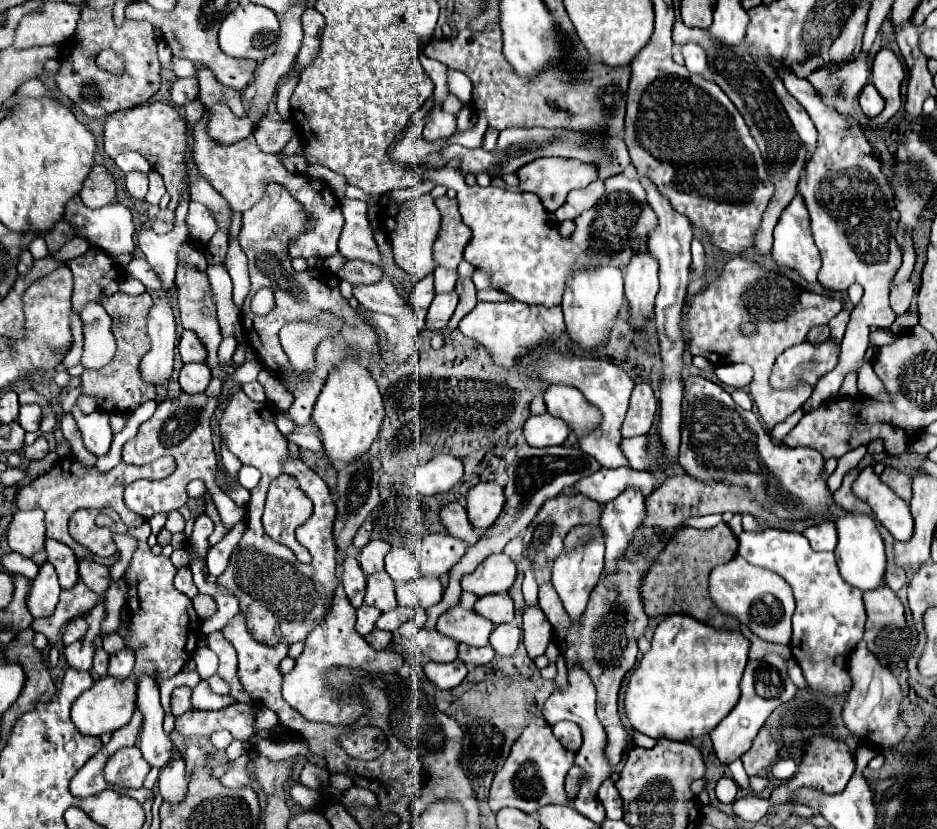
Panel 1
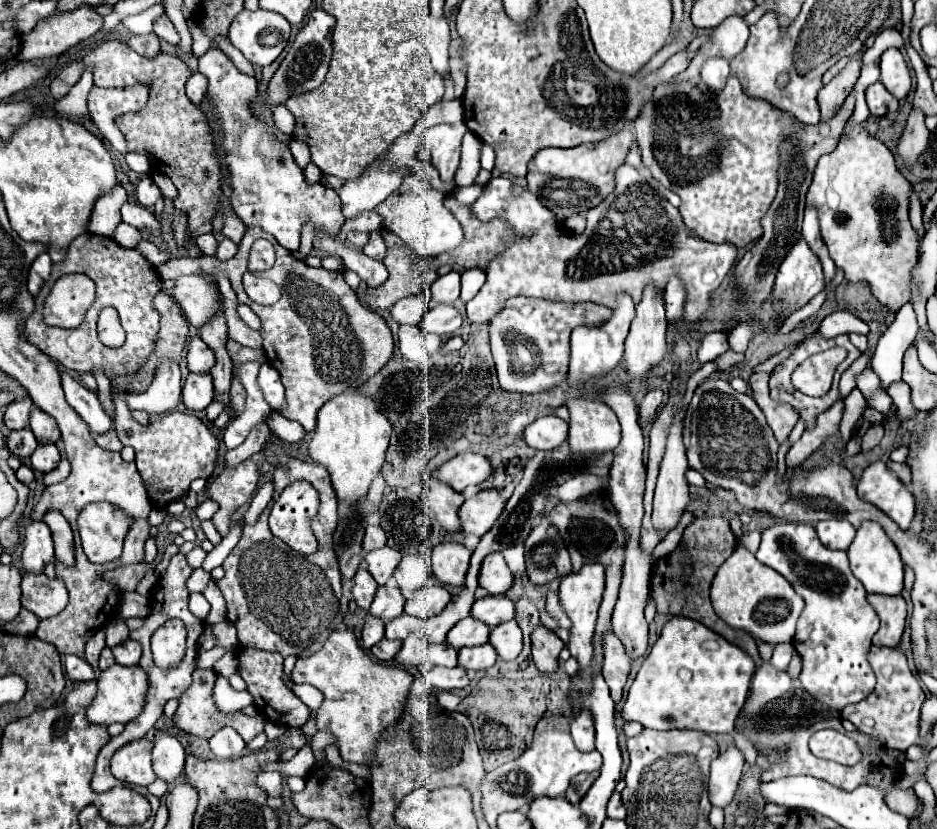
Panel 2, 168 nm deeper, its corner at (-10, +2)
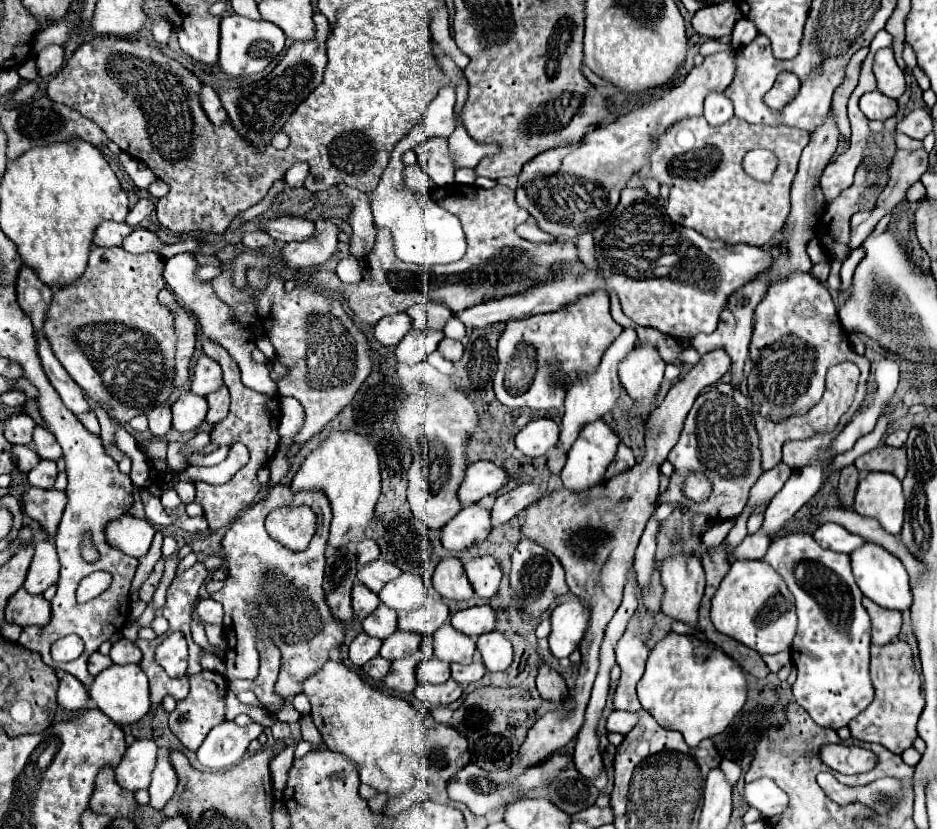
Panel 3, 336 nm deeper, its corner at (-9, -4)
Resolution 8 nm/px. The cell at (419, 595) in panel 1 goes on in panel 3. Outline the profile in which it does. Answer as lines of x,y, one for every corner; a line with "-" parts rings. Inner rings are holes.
427,597
427,601
419,609
402,612
397,617
397,627
401,631
433,635
449,617
449,607
441,597

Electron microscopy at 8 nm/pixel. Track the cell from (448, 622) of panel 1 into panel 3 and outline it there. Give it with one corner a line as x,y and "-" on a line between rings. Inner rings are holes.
445,623
433,635
433,657
447,663
471,663
475,655
475,639
453,629
451,623

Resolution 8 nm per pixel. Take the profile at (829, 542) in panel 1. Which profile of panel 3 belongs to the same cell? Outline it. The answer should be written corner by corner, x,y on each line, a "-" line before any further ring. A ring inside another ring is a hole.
825,523
821,525
815,533
813,533
815,541
831,551
837,553
851,553
853,549
861,547
861,543
865,543
865,539
861,539
859,535
849,533
845,527
837,525
837,523

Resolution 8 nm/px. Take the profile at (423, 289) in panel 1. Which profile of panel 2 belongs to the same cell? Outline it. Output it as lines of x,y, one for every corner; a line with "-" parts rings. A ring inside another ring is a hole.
420,293
414,297
400,299
392,309
390,315
398,325
420,325
424,313
428,309
428,293

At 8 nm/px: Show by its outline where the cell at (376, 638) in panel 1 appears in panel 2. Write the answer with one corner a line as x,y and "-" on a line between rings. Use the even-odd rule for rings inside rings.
382,639
378,645
374,645
370,651
376,659
380,661
392,661
396,657
396,653
400,651
402,643
400,641
390,641
390,639

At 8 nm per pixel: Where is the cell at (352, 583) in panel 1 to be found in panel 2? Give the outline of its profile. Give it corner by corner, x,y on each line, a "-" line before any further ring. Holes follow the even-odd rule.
360,567
358,573
354,575
354,587
352,587
352,595
354,595
356,603
358,603
358,607
368,611
370,605
372,605
376,589
378,589
376,581
370,577
370,573
364,567

